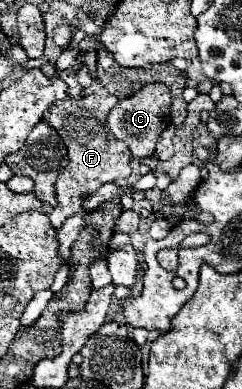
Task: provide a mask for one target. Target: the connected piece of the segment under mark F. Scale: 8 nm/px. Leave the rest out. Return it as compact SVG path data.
M96 79L90 87L82 91L78 99L64 99L56 101L44 115L44 121L50 123L60 137L66 143L70 163L64 169L64 173L56 181L56 209L50 215L50 223L54 229L60 229L62 223L84 209L84 203L88 195L94 195L96 189L108 181L118 181L126 179L130 175L130 149L126 143L118 141L114 135L108 131L106 117L110 109L118 103L114 95L110 95Z

